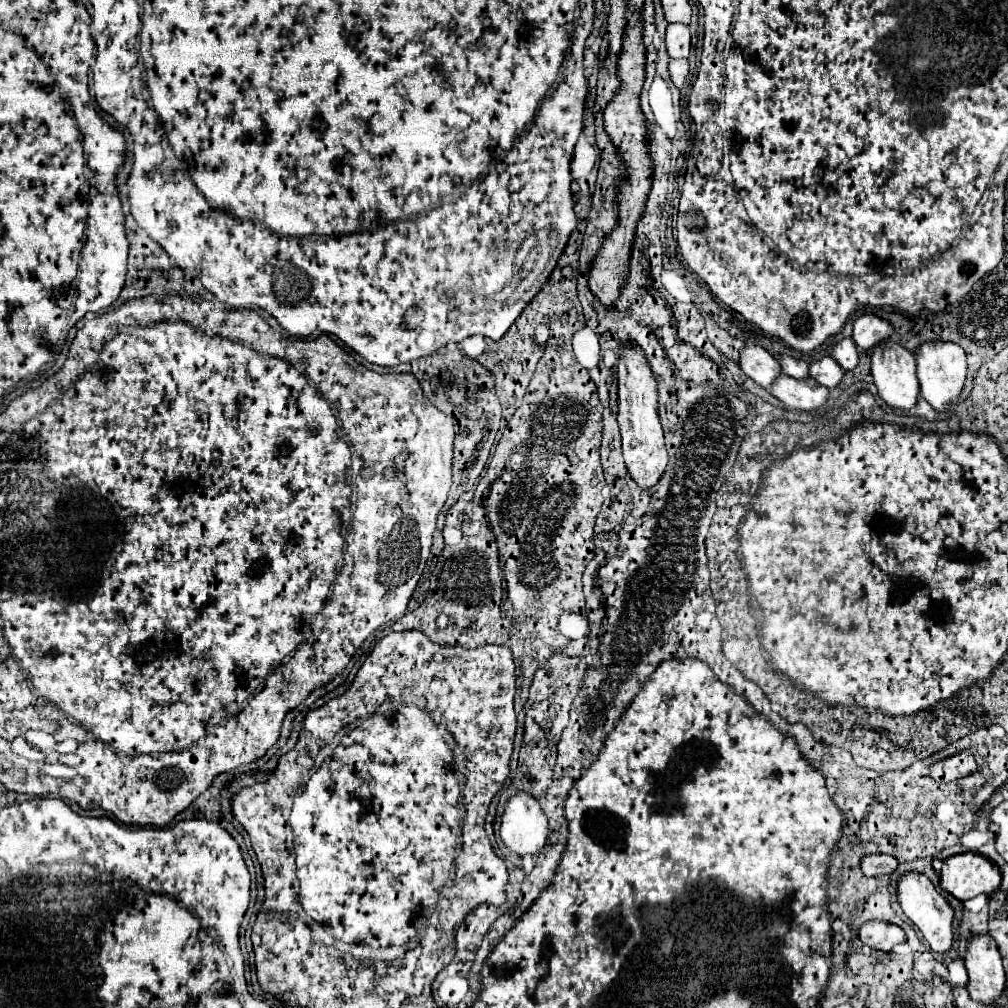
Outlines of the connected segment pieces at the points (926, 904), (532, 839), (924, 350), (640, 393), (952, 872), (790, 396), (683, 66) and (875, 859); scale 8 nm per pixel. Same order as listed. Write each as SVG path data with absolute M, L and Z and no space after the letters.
M907 873L899 879L899 903L903 913L919 927L923 937L927 939L929 947L943 955L953 949L953 919L955 909L949 905L949 901L939 893L939 889L921 873Z
M517 793L507 801L499 831L505 847L519 857L537 855L549 835L547 817L541 805L527 793Z
M931 341L931 343L923 343L915 353L915 357L917 357L917 377L921 385L921 395L937 413L945 413L951 403L957 403L965 385L967 361L963 347L959 347L957 343Z
M625 343L625 347L619 349L617 387L617 423L623 439L625 465L639 487L653 487L667 467L667 449L663 441L661 419L657 413L657 379L649 367L649 361L645 359L645 351L635 343Z
M959 853L945 861L941 873L941 889L959 901L977 895L993 895L1001 885L1001 869L979 853Z
M781 375L779 379L775 379L769 393L785 403L787 409L797 411L815 411L823 407L829 399L829 389L821 387L815 379L797 381L789 375Z
M671 59L669 61L669 73L675 87L681 87L685 83L685 77L689 73L689 61L687 59Z
M869 855L863 859L861 869L867 877L879 877L879 875L891 875L897 869L897 859L891 855Z

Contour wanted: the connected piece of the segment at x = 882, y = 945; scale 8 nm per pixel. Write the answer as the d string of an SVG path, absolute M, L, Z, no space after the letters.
M869 921L861 927L859 931L861 935L861 941L873 949L879 949L879 951L891 951L895 945L903 943L907 937L905 937L905 931L897 925L891 925L891 923L883 923L883 921Z

